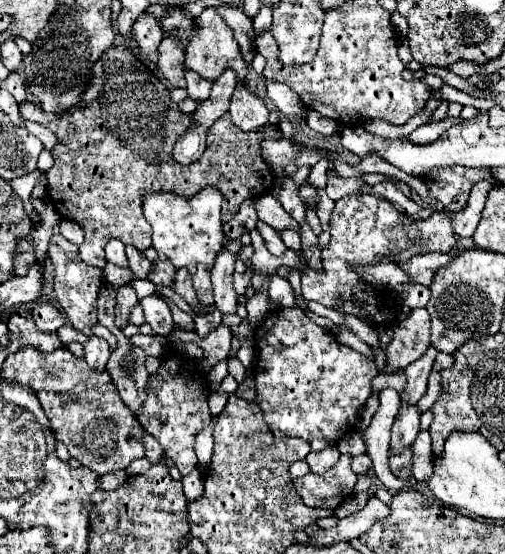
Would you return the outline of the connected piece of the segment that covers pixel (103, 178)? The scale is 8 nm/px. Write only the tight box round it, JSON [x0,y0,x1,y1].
[21,47,281,267]

